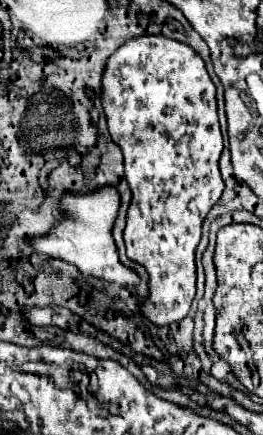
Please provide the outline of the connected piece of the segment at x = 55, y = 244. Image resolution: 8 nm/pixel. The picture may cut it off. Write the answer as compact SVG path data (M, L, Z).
M102 187L96 193L88 193L88 195L64 193L60 207L66 211L66 219L58 227L54 227L48 235L32 239L30 243L38 253L76 265L82 271L82 275L114 281L118 285L132 289L134 293L138 285L138 275L120 263L118 249L112 239L112 225L118 213L118 205L120 205L120 197L118 197L118 191L112 187Z

